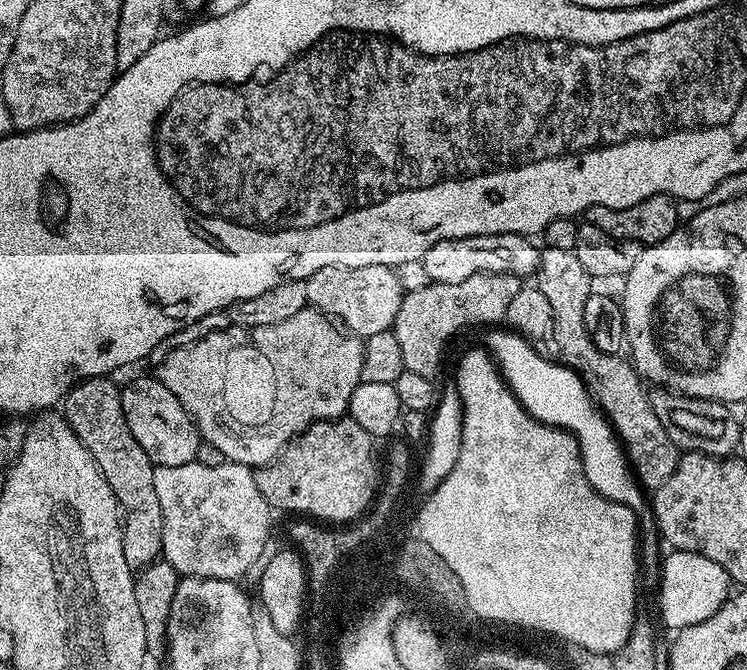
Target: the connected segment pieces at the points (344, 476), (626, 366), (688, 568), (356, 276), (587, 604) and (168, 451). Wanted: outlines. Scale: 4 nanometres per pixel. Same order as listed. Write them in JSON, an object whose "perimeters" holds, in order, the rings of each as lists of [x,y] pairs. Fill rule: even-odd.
{"perimeters":[[[[350,418],[319,420],[296,437],[271,464],[255,469],[258,490],[262,490],[262,498],[266,498],[268,507],[277,513],[297,512],[294,513],[297,517],[311,518],[316,522],[327,517],[340,520],[355,515],[372,493],[373,466],[369,459],[369,445],[373,441],[374,437],[366,434],[366,430]]],[[[545,247],[540,254],[540,267],[534,273],[534,284],[550,301],[554,313],[554,342],[558,342],[559,363],[580,376],[593,404],[612,425],[635,479],[645,489],[660,488],[662,482],[674,474],[678,449],[654,414],[649,389],[637,375],[636,369],[624,356],[602,354],[594,342],[590,342],[590,334],[586,334],[582,309],[586,306],[586,298],[594,291],[593,277],[582,270],[582,262],[578,262],[572,250]]],[[[672,550],[663,557],[660,566],[658,614],[660,612],[665,626],[672,628],[671,630],[706,622],[706,618],[710,618],[710,614],[717,612],[727,602],[729,595],[730,581],[726,570],[722,570],[722,566],[718,566],[718,562],[710,562],[710,558],[697,552]]],[[[326,266],[306,281],[309,305],[361,338],[391,329],[398,314],[398,306],[402,306],[404,293],[395,271],[386,266]]],[[[477,346],[473,352],[468,352],[460,360],[456,368],[454,381],[460,392],[463,404],[463,428],[461,430],[461,453],[458,462],[444,481],[433,490],[432,504],[427,504],[423,522],[425,523],[424,536],[430,538],[433,546],[438,546],[441,554],[456,567],[456,574],[464,579],[460,589],[467,589],[472,596],[472,605],[476,605],[476,612],[481,612],[482,621],[486,622],[489,616],[500,616],[500,620],[521,620],[524,624],[533,624],[538,630],[549,637],[557,636],[557,641],[568,641],[588,651],[615,654],[624,648],[626,638],[630,638],[633,626],[637,622],[637,587],[638,571],[638,541],[637,519],[635,513],[618,502],[610,501],[600,496],[598,490],[588,484],[586,470],[582,466],[582,458],[576,437],[563,428],[546,424],[542,420],[535,420],[521,405],[513,394],[507,382],[500,375],[496,361]],[[504,488],[512,492],[512,497],[504,497]]],[[[155,375],[140,376],[127,385],[121,387],[122,414],[126,414],[126,426],[130,426],[130,434],[138,441],[138,446],[146,450],[146,454],[152,459],[155,467],[182,466],[195,461],[196,451],[202,443],[200,434],[196,430],[196,424],[182,410],[182,402],[158,382]]]]}

